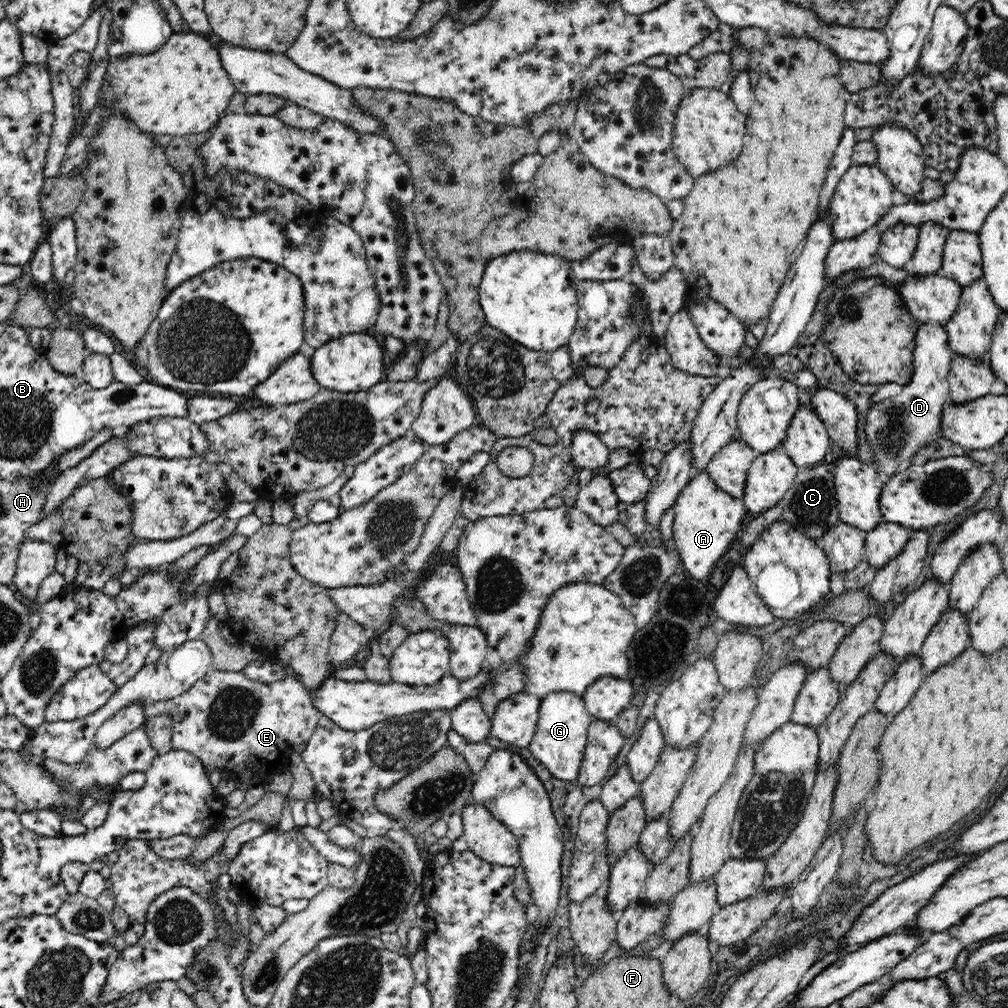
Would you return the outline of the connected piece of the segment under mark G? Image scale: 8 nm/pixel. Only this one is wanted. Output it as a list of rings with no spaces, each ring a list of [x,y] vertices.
[[[564,691],[551,692],[541,699],[536,732],[528,746],[532,756],[558,780],[576,781],[587,747],[589,726],[593,720],[583,697]]]

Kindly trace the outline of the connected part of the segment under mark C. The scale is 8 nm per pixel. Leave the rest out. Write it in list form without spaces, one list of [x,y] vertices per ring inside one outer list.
[[[822,464],[822,466],[816,465],[816,468],[799,469],[793,485],[786,491],[780,504],[776,504],[772,510],[764,512],[756,520],[751,520],[746,526],[746,530],[742,532],[741,542],[744,542],[749,549],[760,539],[764,529],[770,528],[776,521],[788,521],[822,548],[825,532],[828,532],[832,525],[840,521],[834,486],[835,472],[835,464]]]

